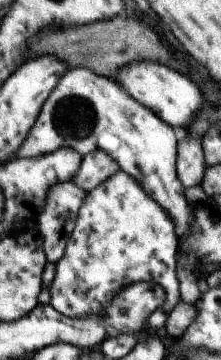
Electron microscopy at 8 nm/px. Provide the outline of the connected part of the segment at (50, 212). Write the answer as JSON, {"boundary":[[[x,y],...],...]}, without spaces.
{"boundary":[[[72,181],[55,183],[47,189],[45,205],[36,217],[35,226],[41,233],[43,253],[47,262],[54,264],[62,258],[85,193],[87,191],[79,189]]]}

